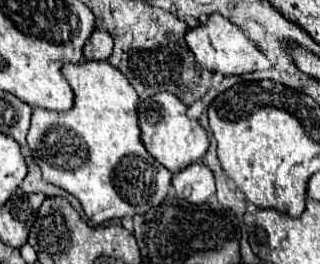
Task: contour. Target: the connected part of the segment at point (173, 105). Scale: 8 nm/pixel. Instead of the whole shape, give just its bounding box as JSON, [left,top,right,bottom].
[139,92,209,174]

